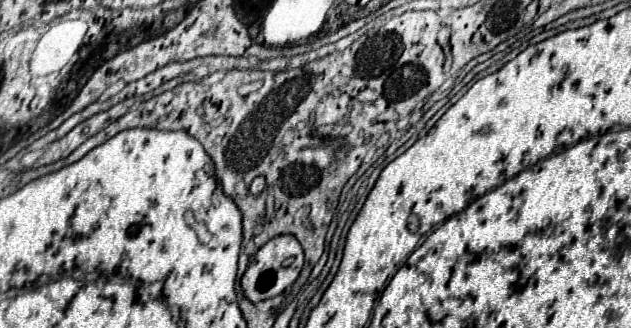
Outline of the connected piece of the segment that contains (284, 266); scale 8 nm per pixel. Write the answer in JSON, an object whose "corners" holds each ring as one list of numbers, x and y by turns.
{"corners":[[286,234,286,236,272,238,270,242,266,242,258,250,258,254,248,264,248,268,246,268,244,276,242,276,242,290,244,290,246,298,256,304,256,302,262,302,262,300,268,300,268,298,274,298,274,296,282,294,300,276,302,264,304,264,304,250,302,250,300,242,294,236]]}

